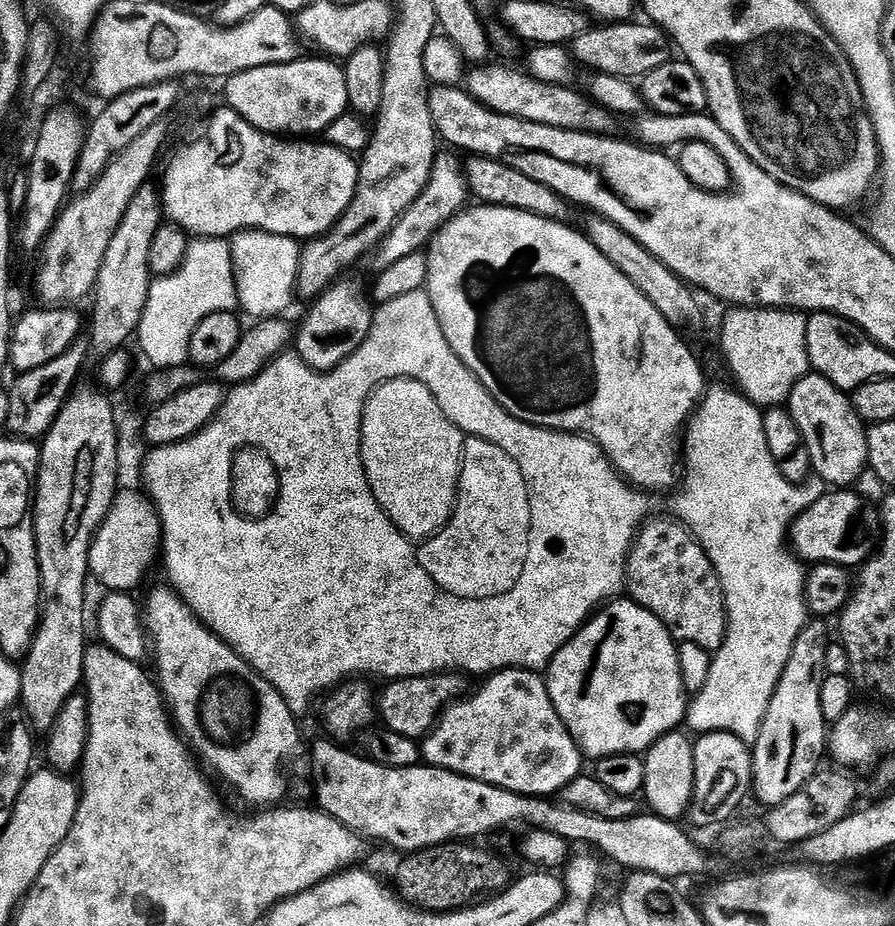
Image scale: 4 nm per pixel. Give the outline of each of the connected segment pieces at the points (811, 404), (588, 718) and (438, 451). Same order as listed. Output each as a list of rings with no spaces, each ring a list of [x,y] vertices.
[[[823,386],[800,409],[795,409],[794,415],[796,425],[800,431],[800,437],[804,440],[804,445],[808,451],[808,456],[812,459],[812,467],[815,473],[821,476],[828,484],[833,484],[833,489],[848,490],[860,480],[864,468],[869,467],[869,429],[862,419],[856,407],[852,405],[849,393],[842,392],[838,388]]]
[[[632,598],[613,606],[612,621],[605,632],[588,631],[577,632],[548,665],[546,683],[550,698],[585,757],[593,756],[593,761],[599,762],[647,753],[659,740],[675,733],[688,715],[690,693],[684,684],[677,641],[657,616]]]
[[[396,380],[384,385],[372,395],[365,410],[360,453],[368,469],[368,481],[382,510],[398,526],[403,536],[413,542],[429,542],[440,534],[440,524],[452,512],[452,492],[461,485],[464,464],[465,433],[461,432],[438,406],[438,398],[420,380]]]

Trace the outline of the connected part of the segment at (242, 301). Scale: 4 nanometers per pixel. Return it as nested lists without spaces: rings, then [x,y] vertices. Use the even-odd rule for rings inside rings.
[[[249,230],[231,241],[232,264],[236,267],[236,298],[239,307],[256,322],[276,320],[292,304],[296,279],[302,276],[301,245],[291,236],[274,236],[269,232]]]

